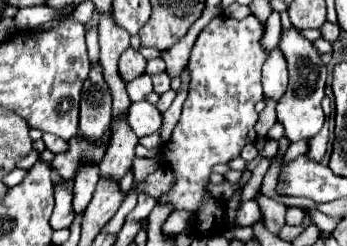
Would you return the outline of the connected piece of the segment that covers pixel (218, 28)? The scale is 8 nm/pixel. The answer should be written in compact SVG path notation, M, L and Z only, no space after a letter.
M218 16L198 34L196 44L190 52L190 60L188 60L188 70L190 70L188 98L184 102L180 122L176 124L170 142L162 146L164 160L176 174L176 184L166 196L162 196L160 202L172 202L176 210L198 212L198 216L200 212L208 212L214 218L224 218L222 204L206 192L206 184L216 164L228 164L228 160L236 158L246 144L256 142L254 124L258 120L258 112L254 110L254 106L258 100L262 100L260 78L262 78L262 64L268 56L268 52L262 50L260 46L262 34L264 34L264 28L254 16L248 16L244 20L234 20L230 16Z

